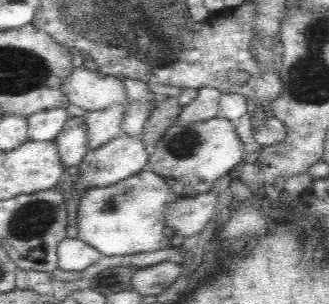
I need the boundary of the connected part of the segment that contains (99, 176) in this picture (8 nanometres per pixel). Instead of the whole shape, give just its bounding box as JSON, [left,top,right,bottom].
[79,133,149,190]

